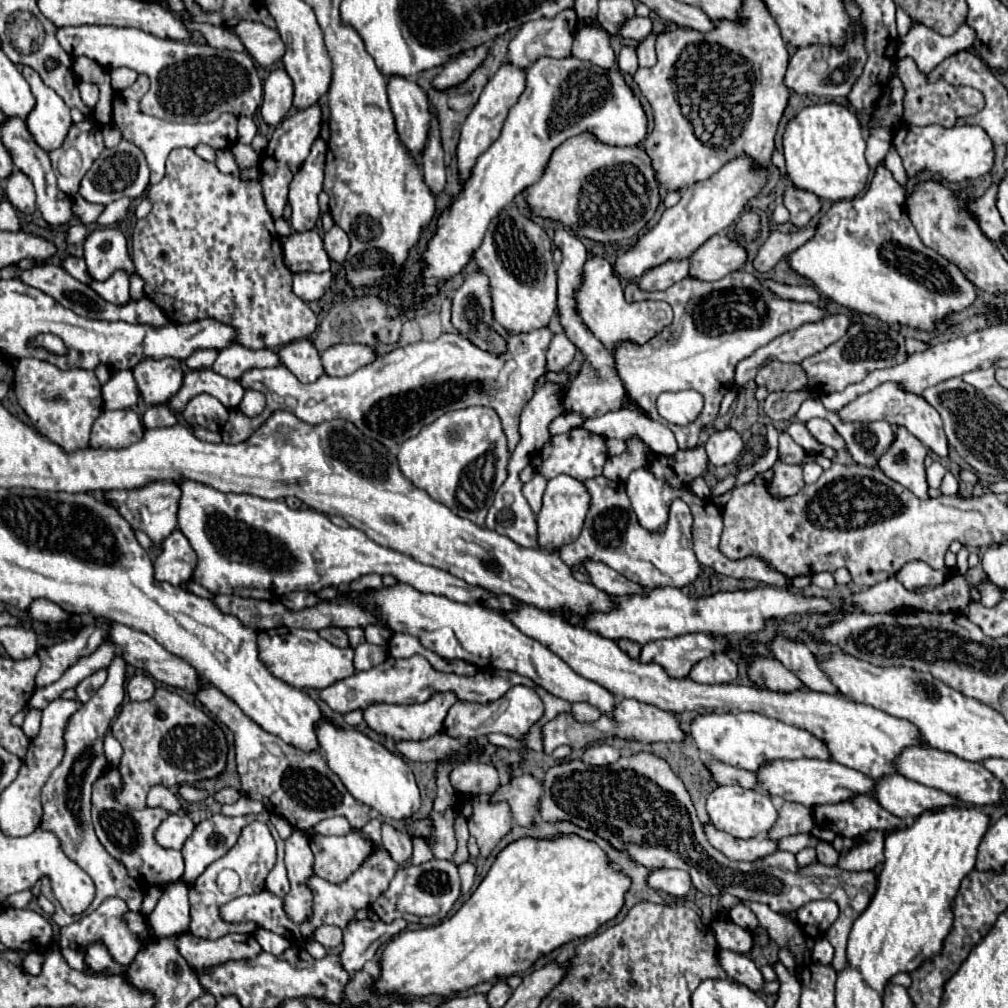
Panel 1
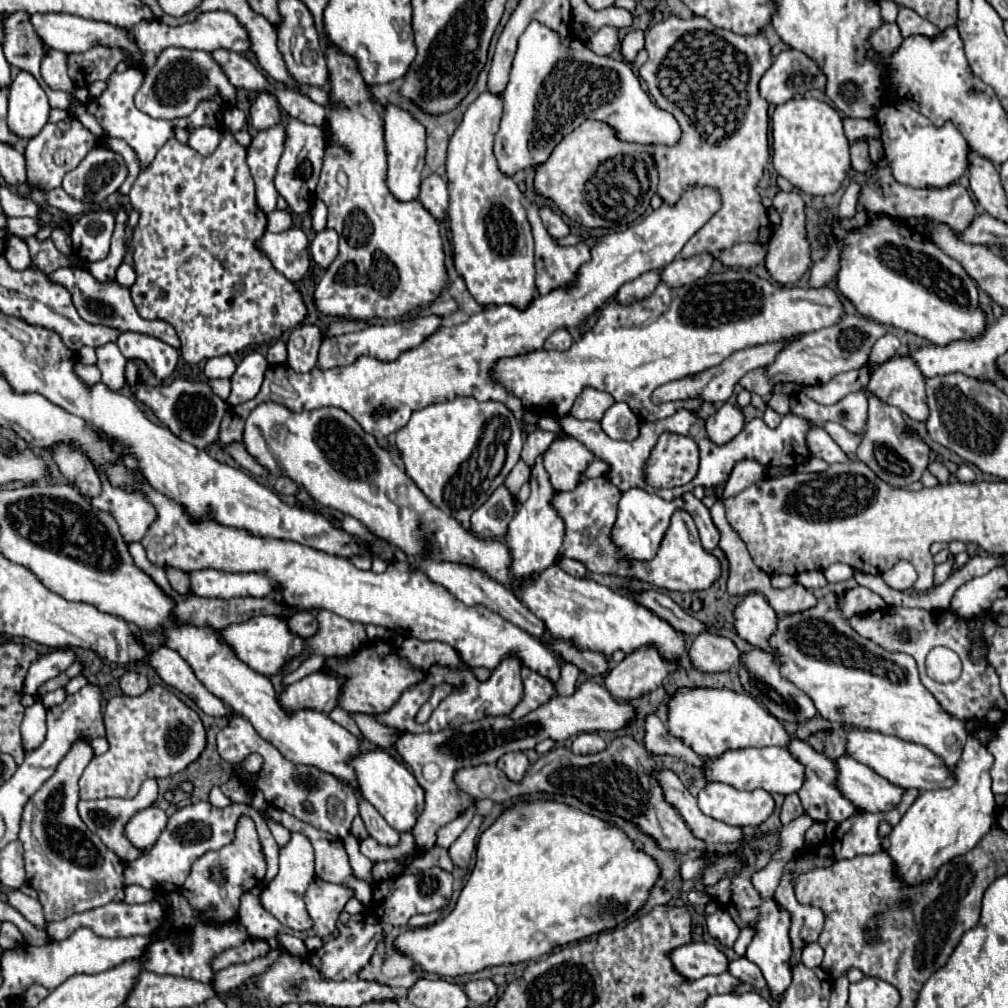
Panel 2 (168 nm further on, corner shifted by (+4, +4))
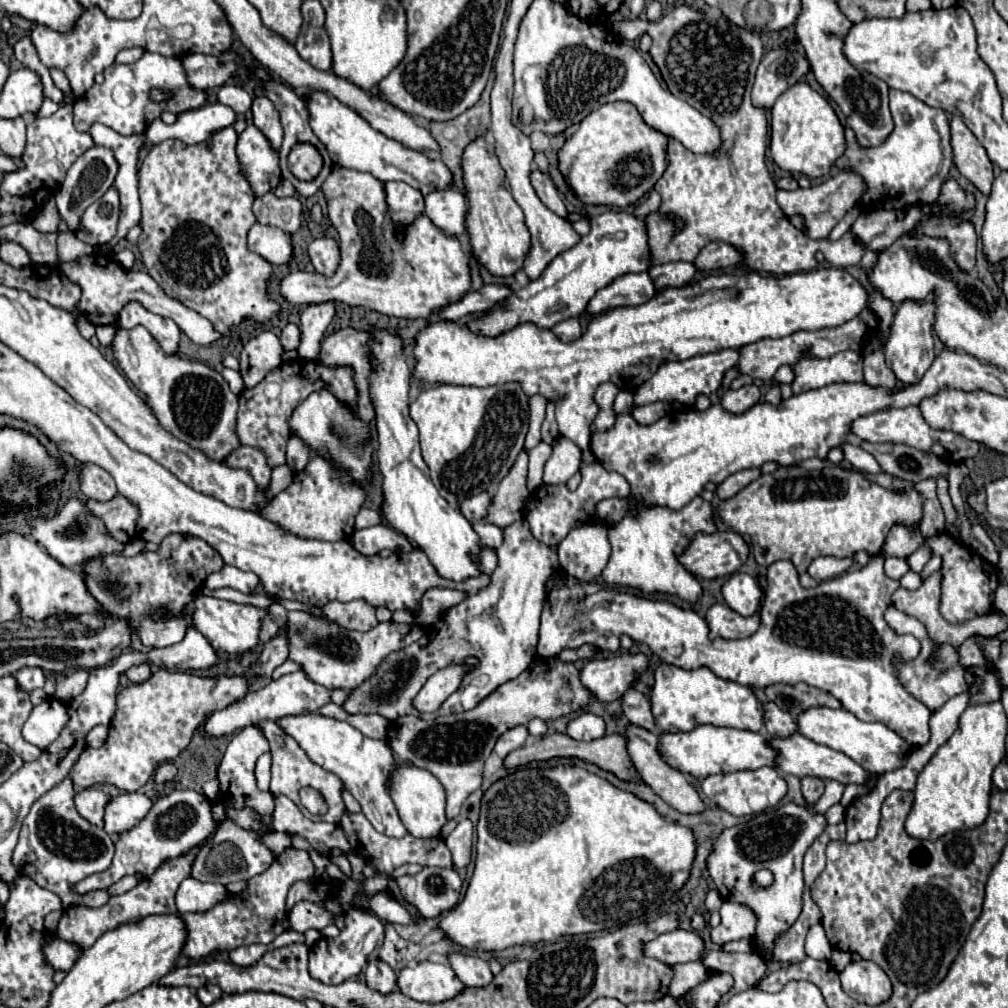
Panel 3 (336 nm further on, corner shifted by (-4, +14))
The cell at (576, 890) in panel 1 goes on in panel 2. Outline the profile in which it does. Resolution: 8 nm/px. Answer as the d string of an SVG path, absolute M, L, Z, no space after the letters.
M518 800L516 804L512 804L510 808L506 808L492 826L488 826L480 838L478 838L478 846L476 846L476 866L468 878L468 882L464 884L458 902L454 906L454 910L444 916L442 920L438 920L432 926L424 926L424 928L410 928L404 934L400 934L396 938L396 950L404 952L406 956L410 956L418 968L422 968L424 972L436 972L440 976L462 976L462 974L472 974L472 972L480 972L486 966L498 966L498 964L518 964L518 962L528 962L528 960L536 960L544 954L548 954L552 948L556 946L564 946L570 944L574 940L582 940L588 938L592 934L600 934L604 930L612 930L620 924L624 924L626 920L630 920L648 900L654 884L658 882L662 874L660 864L648 856L642 850L634 848L634 842L626 836L626 832L622 828L618 828L614 822L606 822L598 816L586 814L574 806L556 802L556 800Z

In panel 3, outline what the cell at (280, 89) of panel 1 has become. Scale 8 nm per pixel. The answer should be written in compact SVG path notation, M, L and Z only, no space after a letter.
M264 94L254 98L252 116L254 116L254 126L260 128L268 136L272 148L278 150L282 144L282 124L280 124L278 110L274 108L274 104Z

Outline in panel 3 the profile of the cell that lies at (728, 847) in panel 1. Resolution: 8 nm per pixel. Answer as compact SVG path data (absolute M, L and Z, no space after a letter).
M630 726L630 728L626 730L626 738L628 738L630 758L632 758L638 774L640 774L640 778L642 778L666 804L670 804L672 808L676 808L676 810L682 812L682 814L702 814L702 812L708 808L708 804L702 800L702 796L700 796L700 794L696 792L696 788L690 784L688 776L686 776L684 772L680 772L678 768L670 766L670 764L662 758L660 750L658 750L658 734L648 732L648 730L644 730L644 728L638 728L638 726Z

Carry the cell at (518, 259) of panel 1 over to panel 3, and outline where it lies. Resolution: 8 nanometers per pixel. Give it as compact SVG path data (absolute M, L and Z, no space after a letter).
M486 132L476 136L462 152L462 176L466 186L466 232L470 238L472 254L492 276L514 276L524 268L532 240L524 222L524 212L516 204L510 188L506 186L506 172L498 156L486 142Z

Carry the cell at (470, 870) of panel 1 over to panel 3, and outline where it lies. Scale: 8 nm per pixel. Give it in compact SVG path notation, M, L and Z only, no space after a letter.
M378 892L370 898L370 910L374 910L382 922L392 922L392 924L412 924L414 922L414 916L386 892Z

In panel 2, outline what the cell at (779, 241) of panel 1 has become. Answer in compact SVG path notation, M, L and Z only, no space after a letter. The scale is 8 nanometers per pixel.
M736 244L728 250L722 250L718 260L726 266L726 268L754 268L760 262L764 262L766 258L766 246L760 244Z

